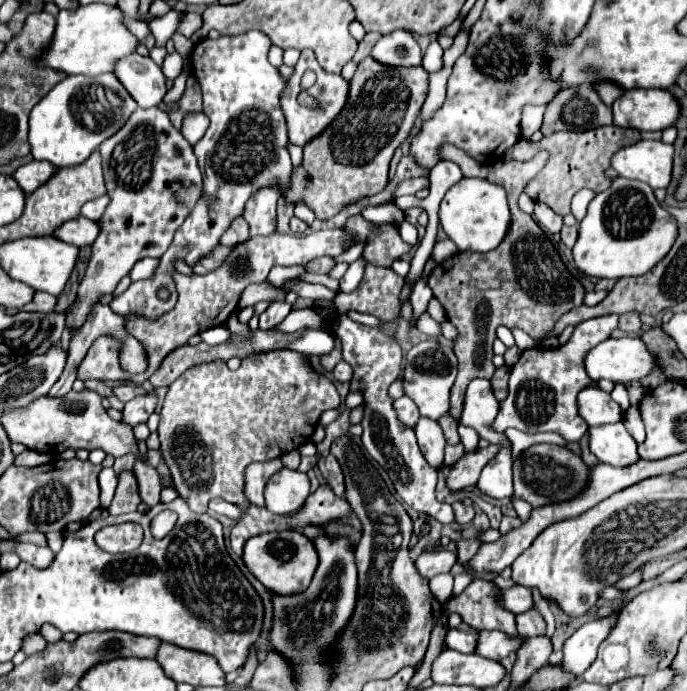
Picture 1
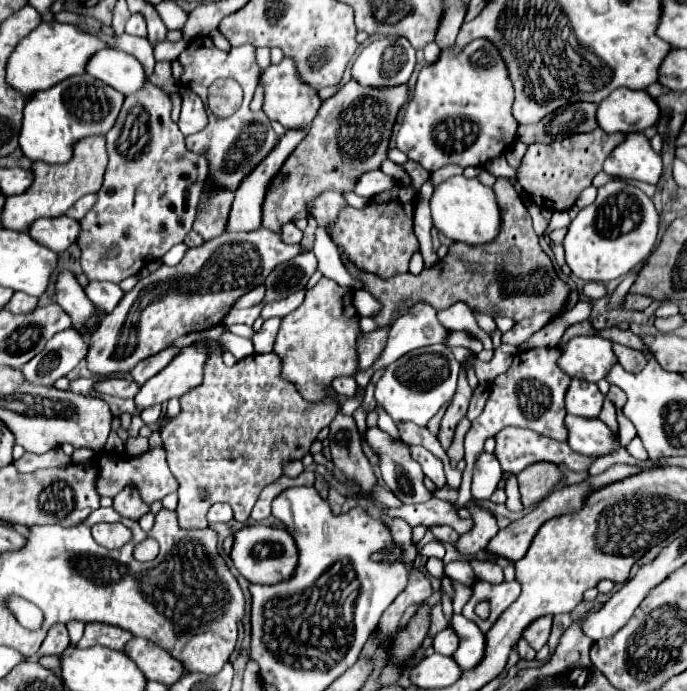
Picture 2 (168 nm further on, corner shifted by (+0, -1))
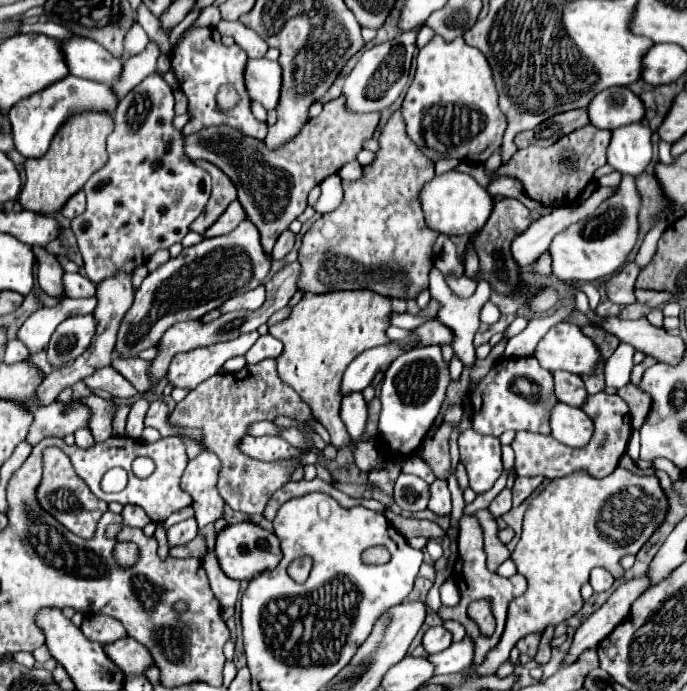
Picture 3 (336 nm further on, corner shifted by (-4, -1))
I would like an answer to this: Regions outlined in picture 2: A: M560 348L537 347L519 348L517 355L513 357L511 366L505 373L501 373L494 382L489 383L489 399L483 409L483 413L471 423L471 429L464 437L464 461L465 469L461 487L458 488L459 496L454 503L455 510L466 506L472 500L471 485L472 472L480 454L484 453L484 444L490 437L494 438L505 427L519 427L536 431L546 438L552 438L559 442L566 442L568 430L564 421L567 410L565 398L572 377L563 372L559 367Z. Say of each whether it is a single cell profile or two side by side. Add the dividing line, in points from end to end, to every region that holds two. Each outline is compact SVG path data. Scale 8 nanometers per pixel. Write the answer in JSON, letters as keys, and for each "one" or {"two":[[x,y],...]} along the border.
{"A":"one"}

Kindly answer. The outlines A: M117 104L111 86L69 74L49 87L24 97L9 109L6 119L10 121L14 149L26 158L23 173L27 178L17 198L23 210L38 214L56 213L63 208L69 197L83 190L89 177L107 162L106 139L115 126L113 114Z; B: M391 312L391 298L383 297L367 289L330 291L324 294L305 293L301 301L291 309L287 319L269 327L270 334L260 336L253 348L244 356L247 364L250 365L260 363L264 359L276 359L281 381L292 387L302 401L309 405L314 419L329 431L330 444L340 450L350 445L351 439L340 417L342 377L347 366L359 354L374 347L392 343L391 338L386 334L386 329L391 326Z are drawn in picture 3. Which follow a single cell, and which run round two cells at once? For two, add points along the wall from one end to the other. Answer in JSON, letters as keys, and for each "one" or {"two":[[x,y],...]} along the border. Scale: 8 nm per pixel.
{"A":{"two":[[112,115],[101,109],[76,112],[54,133],[48,147],[41,156],[26,158]]},"B":{"two":[[270,334],[283,346],[282,352],[276,360]]}}

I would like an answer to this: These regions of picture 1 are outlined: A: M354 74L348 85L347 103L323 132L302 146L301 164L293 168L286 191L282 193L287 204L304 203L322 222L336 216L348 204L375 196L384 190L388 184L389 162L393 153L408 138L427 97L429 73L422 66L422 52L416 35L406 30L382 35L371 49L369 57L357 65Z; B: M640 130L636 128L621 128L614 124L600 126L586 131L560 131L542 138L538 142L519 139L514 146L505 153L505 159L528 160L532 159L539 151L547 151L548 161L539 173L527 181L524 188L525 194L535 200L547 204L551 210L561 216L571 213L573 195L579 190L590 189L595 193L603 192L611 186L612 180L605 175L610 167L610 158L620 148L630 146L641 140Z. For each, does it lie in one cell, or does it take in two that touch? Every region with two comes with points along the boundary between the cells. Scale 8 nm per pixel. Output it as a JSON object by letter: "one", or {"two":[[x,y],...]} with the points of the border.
{"A":{"two":[[369,57],[386,66],[421,65]]},"B":"one"}

